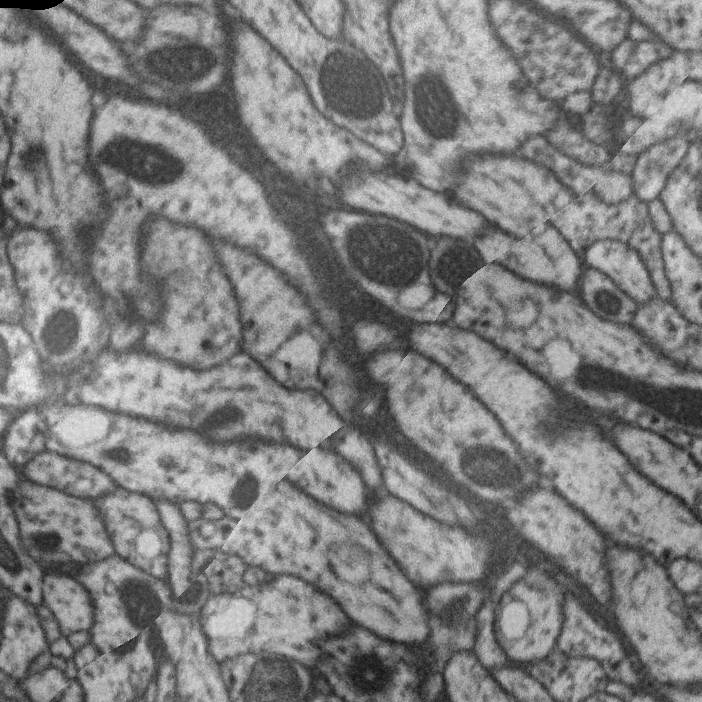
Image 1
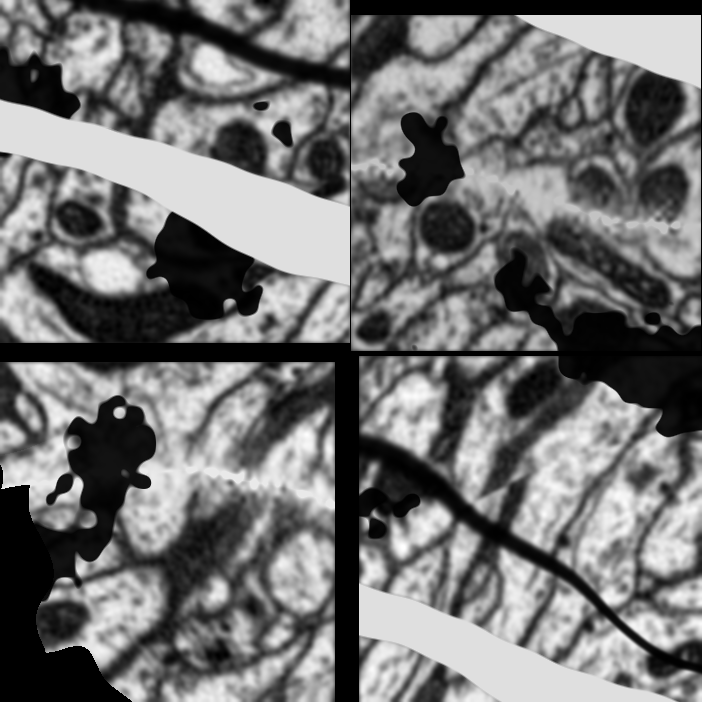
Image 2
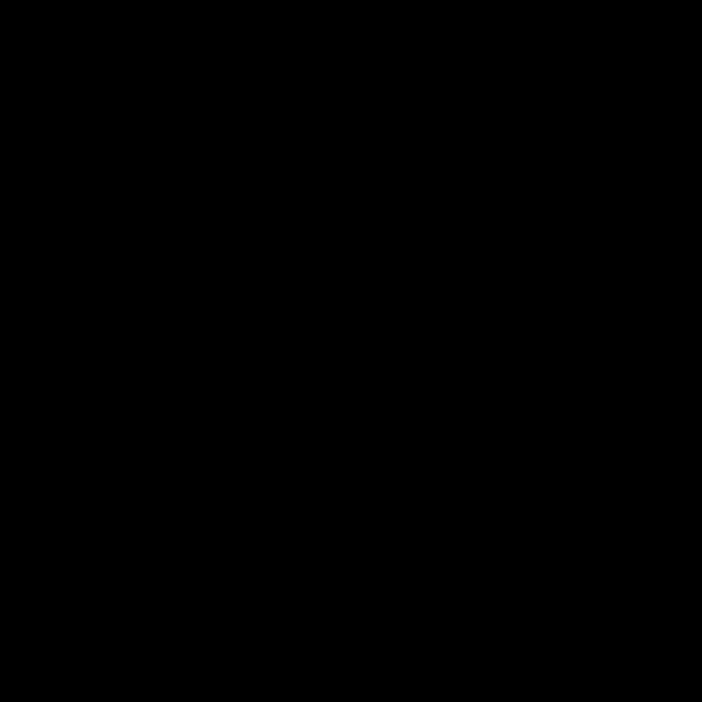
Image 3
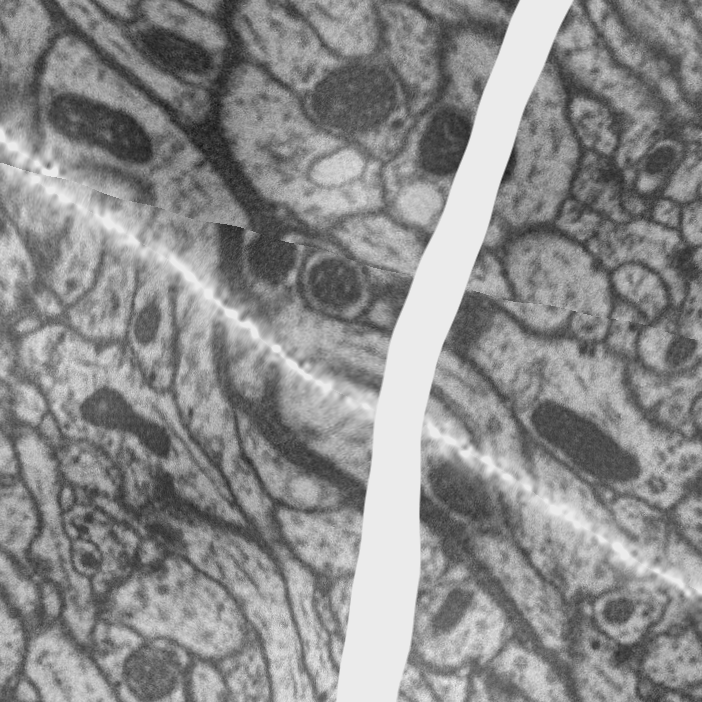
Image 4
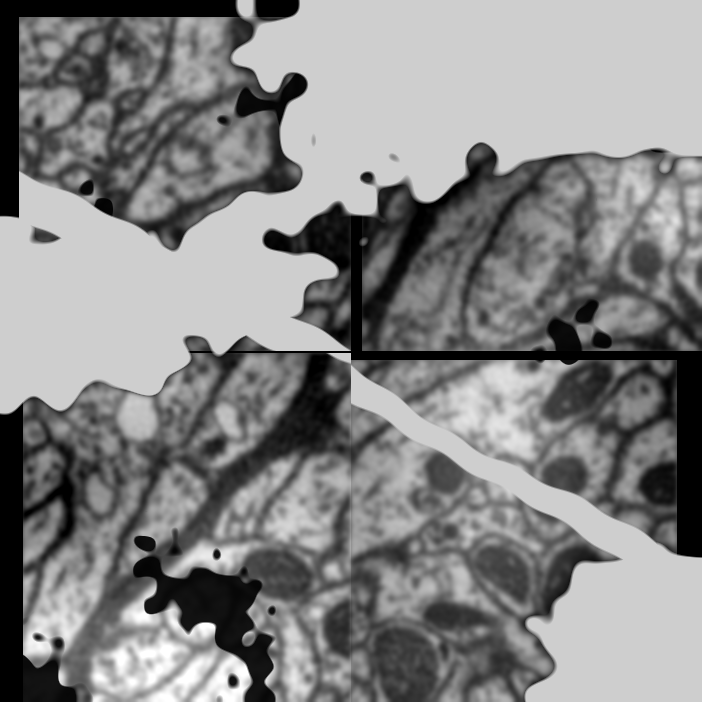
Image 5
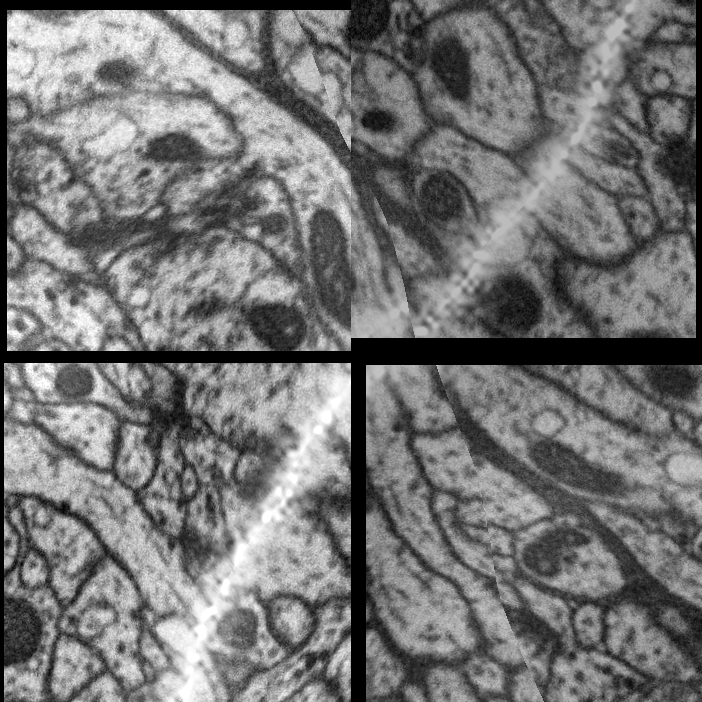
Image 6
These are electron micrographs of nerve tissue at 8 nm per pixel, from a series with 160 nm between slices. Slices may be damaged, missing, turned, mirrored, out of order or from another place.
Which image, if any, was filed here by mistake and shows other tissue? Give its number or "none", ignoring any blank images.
none

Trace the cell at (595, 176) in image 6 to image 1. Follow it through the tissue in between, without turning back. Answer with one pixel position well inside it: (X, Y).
(616, 261)

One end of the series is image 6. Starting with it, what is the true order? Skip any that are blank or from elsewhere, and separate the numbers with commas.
6, 4, 1, 5, 2

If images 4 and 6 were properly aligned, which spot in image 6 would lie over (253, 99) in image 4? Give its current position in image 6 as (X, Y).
(276, 17)

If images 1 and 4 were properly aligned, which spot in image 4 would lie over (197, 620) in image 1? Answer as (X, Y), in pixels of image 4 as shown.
(81, 594)

